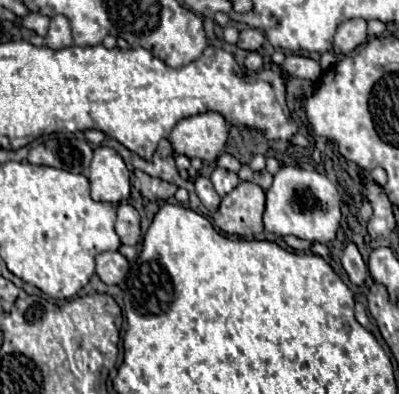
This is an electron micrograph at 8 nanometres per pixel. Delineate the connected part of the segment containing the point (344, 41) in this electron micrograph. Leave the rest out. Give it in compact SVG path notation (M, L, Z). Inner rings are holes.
M349 19L337 27L333 51L337 55L351 53L365 39L367 39L367 21L365 19Z

